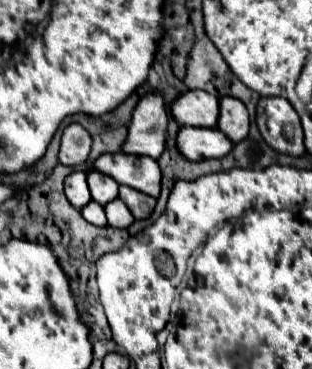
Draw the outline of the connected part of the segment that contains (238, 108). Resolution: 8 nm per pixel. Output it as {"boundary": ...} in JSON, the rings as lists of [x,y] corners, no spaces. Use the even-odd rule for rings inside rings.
{"boundary":[[[223,96],[219,100],[219,124],[217,128],[225,130],[225,134],[229,134],[229,138],[233,138],[233,142],[241,142],[247,138],[249,134],[249,112],[245,108],[245,104],[239,98],[233,96]]]}

